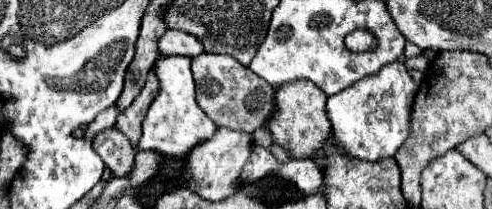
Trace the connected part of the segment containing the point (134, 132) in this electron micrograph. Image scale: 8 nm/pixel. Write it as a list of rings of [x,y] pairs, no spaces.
[[[152,71],[148,75],[148,81],[144,85],[144,89],[140,91],[140,95],[136,97],[134,105],[130,105],[124,113],[118,115],[114,129],[118,129],[120,133],[124,133],[130,141],[132,147],[138,145],[140,141],[140,133],[142,133],[142,119],[144,113],[148,111],[148,105],[152,103],[152,97],[156,95],[156,77],[152,77]]]

